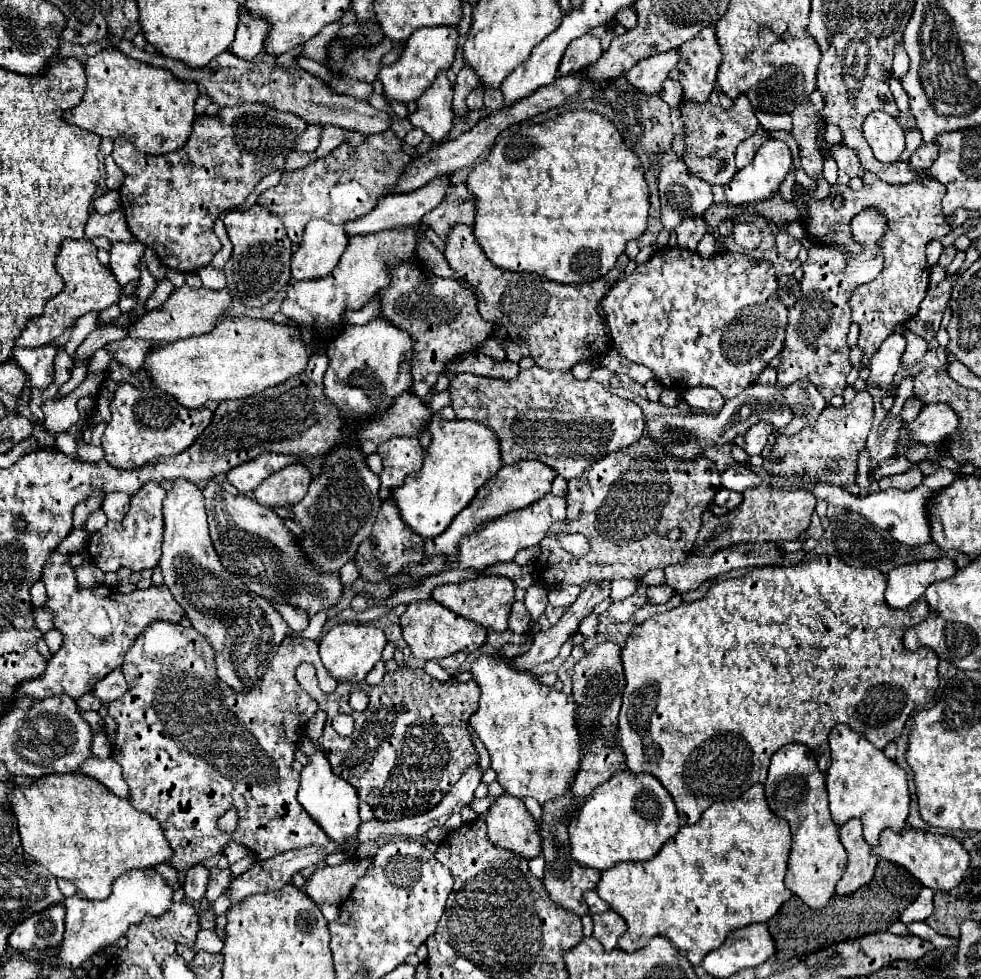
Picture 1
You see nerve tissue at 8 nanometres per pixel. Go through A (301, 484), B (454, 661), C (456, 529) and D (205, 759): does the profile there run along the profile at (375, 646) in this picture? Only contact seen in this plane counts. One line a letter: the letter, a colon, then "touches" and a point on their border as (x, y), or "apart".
A: apart
B: apart
C: apart
D: touches (320, 656)

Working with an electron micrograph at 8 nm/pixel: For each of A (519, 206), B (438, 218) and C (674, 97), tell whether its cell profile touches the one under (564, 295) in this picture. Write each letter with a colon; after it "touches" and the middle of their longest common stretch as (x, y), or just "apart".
A: touches (529, 271)
B: touches (455, 225)
C: apart

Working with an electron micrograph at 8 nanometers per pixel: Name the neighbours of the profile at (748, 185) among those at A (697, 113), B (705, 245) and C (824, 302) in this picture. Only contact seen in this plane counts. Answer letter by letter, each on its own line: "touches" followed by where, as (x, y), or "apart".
A: touches (731, 178)
B: apart
C: apart

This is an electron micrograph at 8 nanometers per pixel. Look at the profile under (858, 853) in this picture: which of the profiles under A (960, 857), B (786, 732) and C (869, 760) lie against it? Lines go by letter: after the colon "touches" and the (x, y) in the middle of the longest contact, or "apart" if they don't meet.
A: touches (874, 853)
B: apart
C: touches (861, 829)

